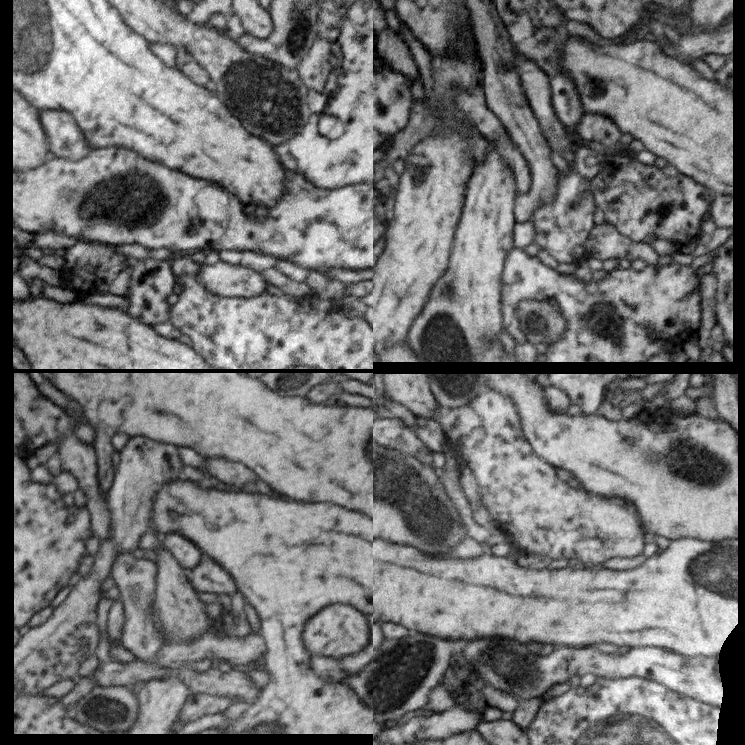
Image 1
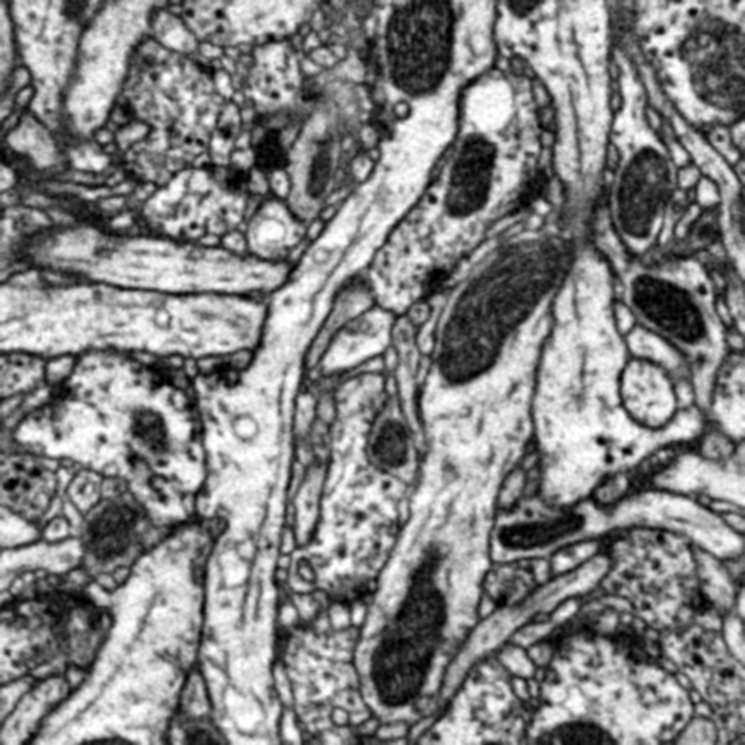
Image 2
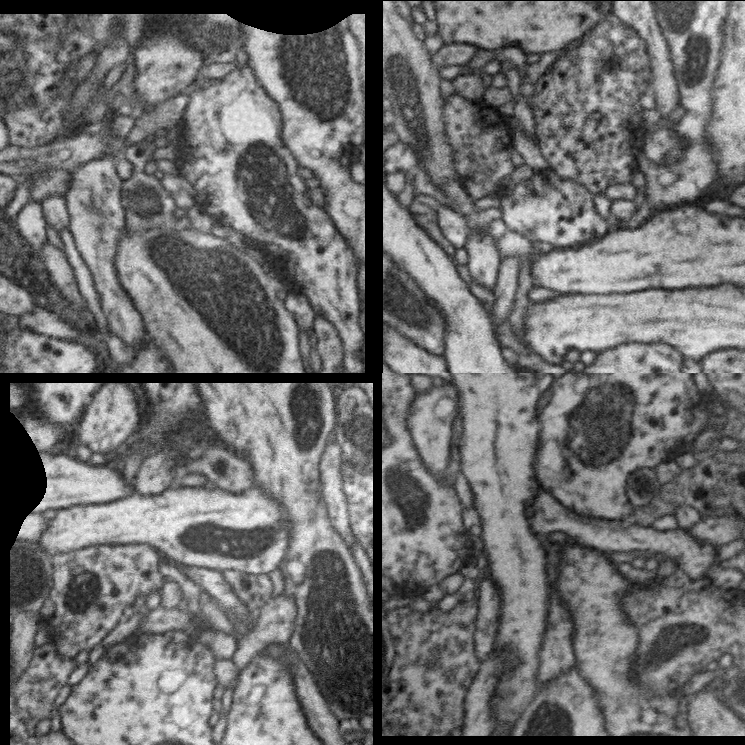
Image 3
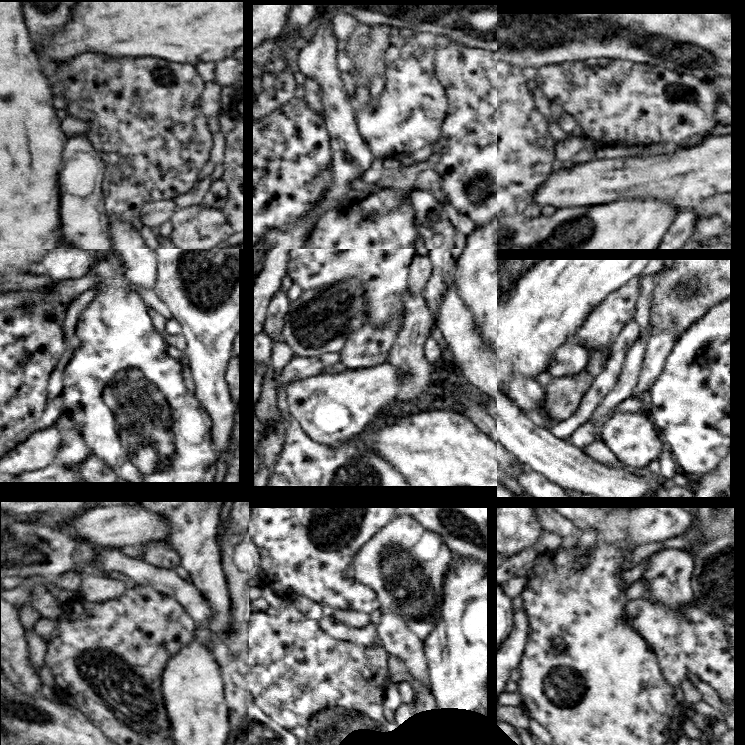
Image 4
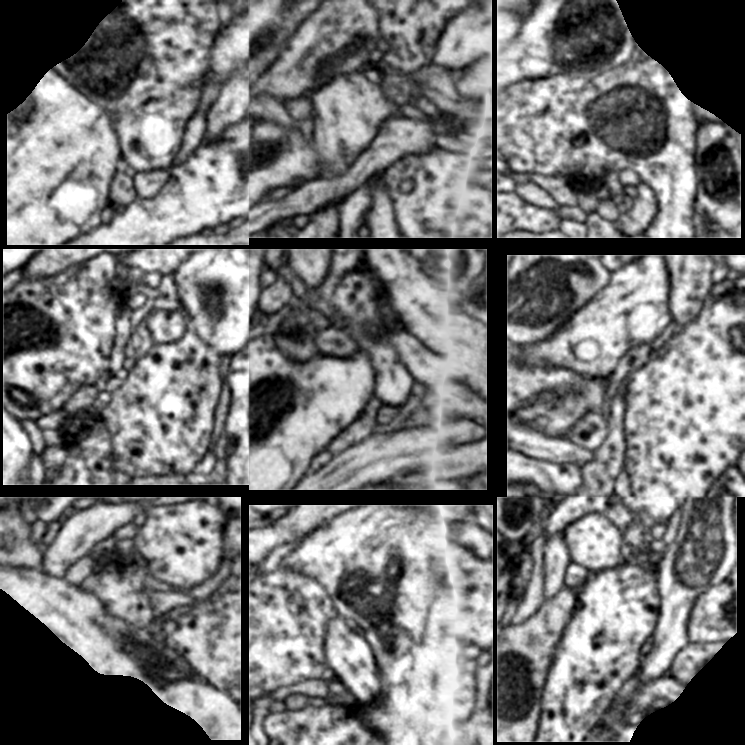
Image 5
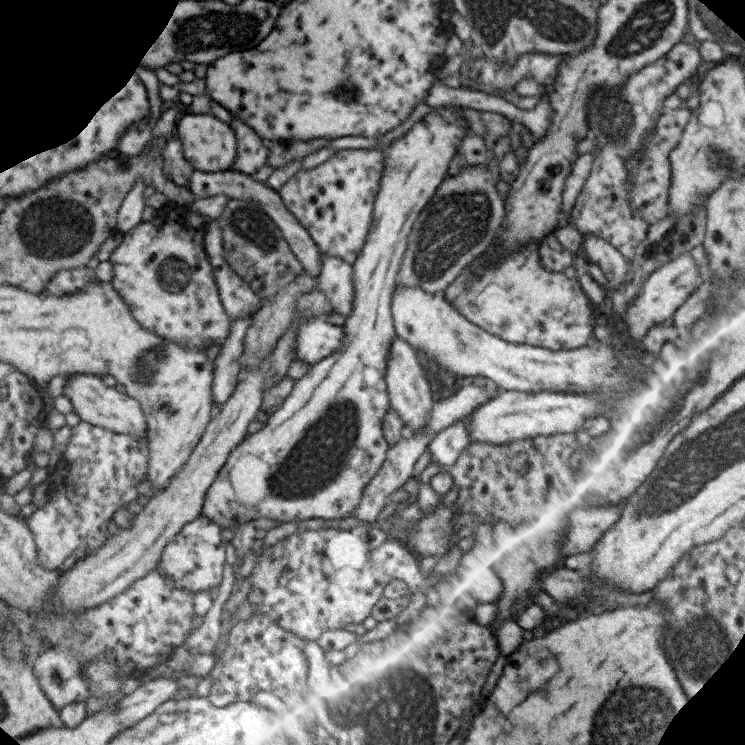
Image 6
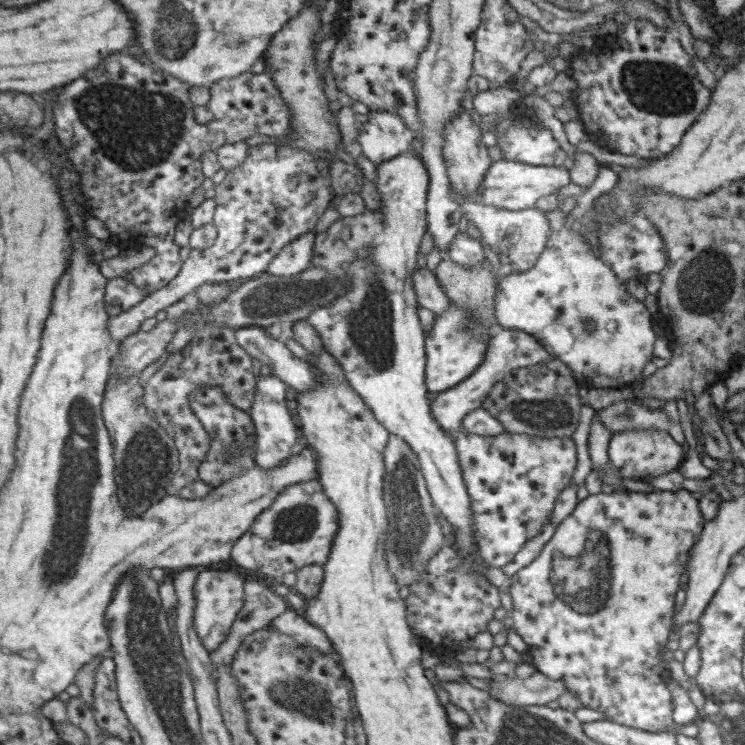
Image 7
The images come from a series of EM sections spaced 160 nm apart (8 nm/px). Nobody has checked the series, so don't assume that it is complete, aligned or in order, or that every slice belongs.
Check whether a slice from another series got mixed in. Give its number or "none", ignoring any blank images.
none

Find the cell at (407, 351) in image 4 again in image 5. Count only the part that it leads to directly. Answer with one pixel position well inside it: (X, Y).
(357, 431)

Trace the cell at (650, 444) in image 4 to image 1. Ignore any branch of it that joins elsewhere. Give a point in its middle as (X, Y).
(340, 630)

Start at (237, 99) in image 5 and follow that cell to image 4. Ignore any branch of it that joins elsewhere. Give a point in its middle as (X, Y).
(41, 448)

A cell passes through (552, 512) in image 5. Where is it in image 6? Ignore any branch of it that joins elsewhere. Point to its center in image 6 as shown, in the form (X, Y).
(252, 153)

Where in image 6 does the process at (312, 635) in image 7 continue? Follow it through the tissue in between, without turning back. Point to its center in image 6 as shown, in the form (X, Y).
(611, 261)

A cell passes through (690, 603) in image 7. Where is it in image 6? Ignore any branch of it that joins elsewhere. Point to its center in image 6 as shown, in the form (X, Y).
(200, 32)

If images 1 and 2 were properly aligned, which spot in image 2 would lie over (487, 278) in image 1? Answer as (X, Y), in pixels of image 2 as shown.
(272, 258)

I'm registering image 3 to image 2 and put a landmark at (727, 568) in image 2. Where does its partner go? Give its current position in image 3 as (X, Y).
(27, 578)

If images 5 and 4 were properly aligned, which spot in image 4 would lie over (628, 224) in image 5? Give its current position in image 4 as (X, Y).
(426, 675)

